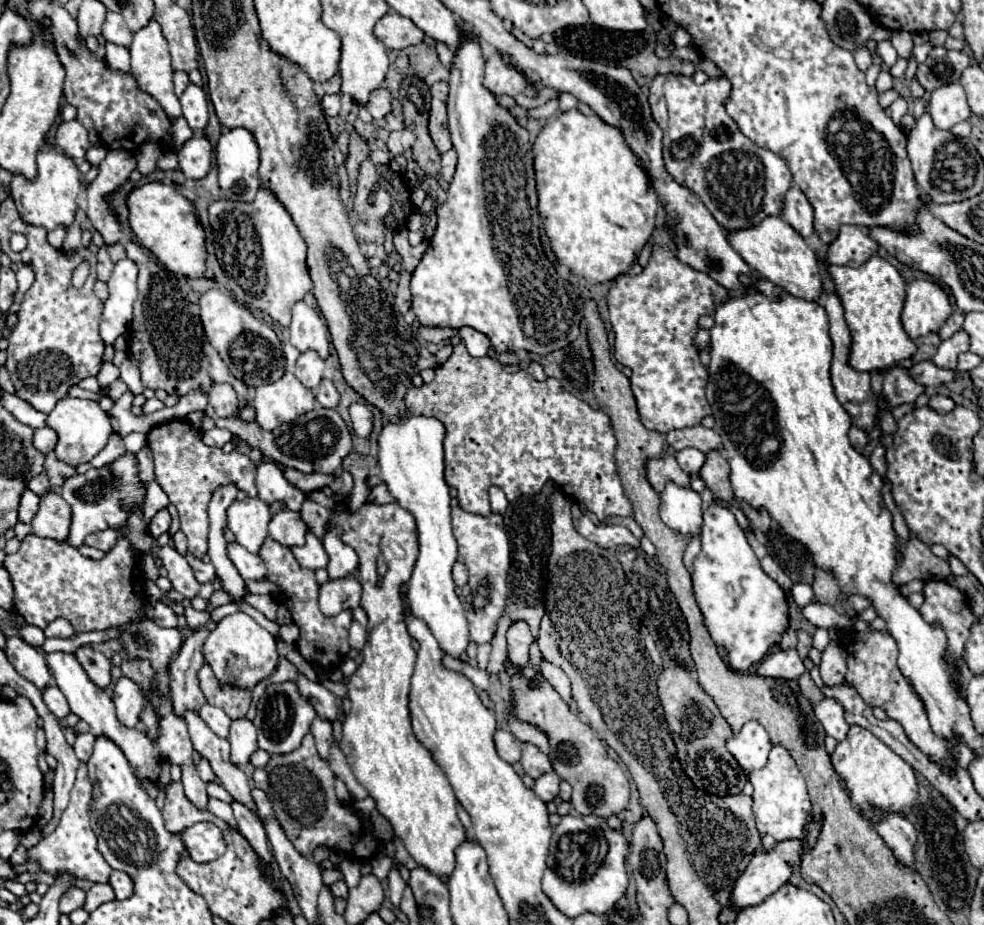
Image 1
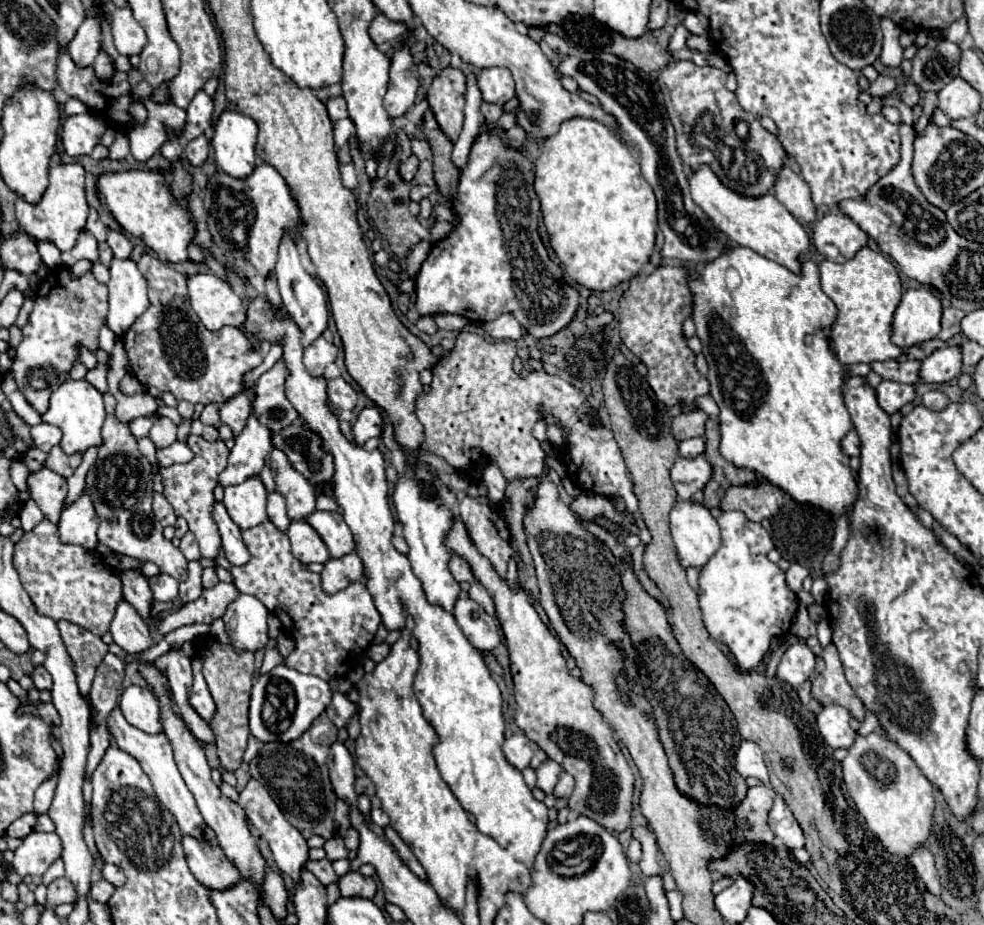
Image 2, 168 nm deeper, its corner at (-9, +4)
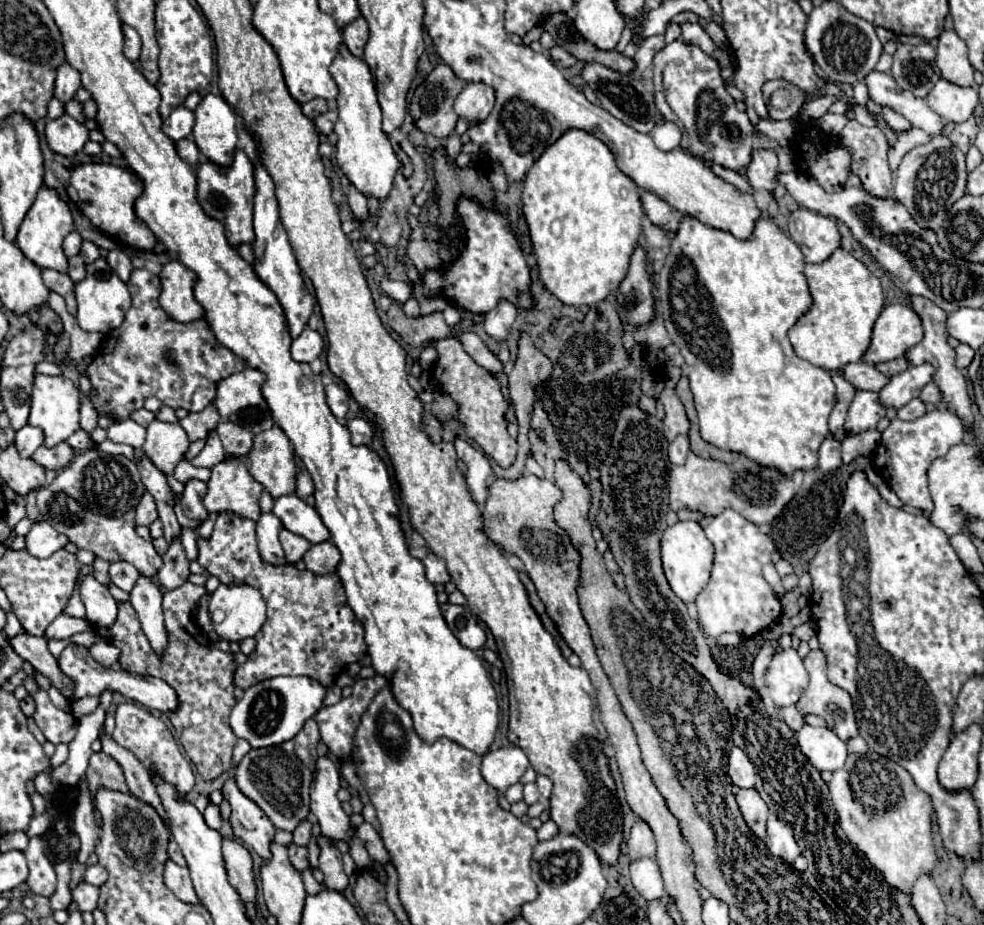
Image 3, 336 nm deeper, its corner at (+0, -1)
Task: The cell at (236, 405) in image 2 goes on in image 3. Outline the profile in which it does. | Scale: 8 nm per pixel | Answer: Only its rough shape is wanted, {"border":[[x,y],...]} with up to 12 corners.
{"border":[[219,422],[225,452],[245,456],[253,434],[233,422]]}

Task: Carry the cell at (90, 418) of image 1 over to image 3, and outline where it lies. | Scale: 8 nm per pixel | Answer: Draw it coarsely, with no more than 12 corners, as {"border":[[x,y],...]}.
{"border":[[35,376],[31,426],[53,448],[77,432],[79,390],[63,376]]}

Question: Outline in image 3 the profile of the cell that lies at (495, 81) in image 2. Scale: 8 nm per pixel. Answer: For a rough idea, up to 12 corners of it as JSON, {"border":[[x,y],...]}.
{"border":[[469,82],[455,98],[467,122],[483,120],[495,102],[493,88]]}

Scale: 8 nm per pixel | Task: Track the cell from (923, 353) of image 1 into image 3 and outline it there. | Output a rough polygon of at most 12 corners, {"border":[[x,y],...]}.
{"border":[[905,356],[891,362],[877,364],[887,376],[907,370],[909,360]]}

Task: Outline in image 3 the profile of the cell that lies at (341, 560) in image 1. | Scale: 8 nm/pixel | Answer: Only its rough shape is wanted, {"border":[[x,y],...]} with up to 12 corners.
{"border":[[295,494],[277,498],[283,528],[311,544],[329,540],[317,510]]}

